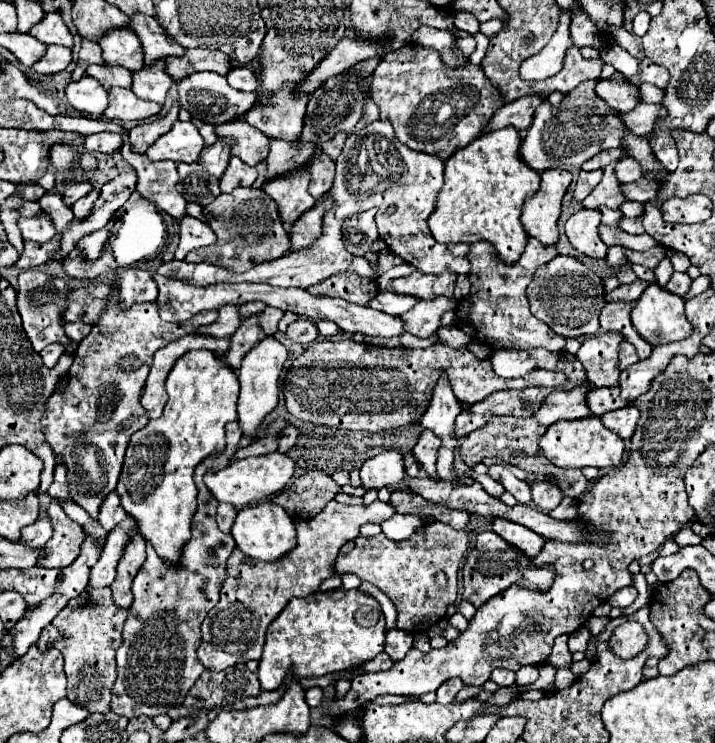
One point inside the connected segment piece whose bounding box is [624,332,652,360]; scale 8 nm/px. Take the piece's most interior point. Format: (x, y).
(643, 348)

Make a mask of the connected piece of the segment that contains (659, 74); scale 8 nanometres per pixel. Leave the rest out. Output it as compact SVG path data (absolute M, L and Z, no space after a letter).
M648 58L640 60L640 74L638 74L640 82L650 82L650 84L654 84L658 88L666 88L668 78L670 78L670 74L668 74L668 70L664 66L658 66Z

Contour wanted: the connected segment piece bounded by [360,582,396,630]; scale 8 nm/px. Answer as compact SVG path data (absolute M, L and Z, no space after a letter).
M362 582L360 590L372 594L372 596L380 602L382 612L384 612L384 618L386 618L386 630L394 630L394 628L396 628L396 608L394 608L392 600L390 600L382 590L378 590L376 586L372 586L370 582Z

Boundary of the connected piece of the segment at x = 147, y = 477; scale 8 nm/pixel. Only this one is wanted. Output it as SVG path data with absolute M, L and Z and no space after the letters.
M192 350L184 354L166 380L168 404L158 420L150 420L142 430L138 430L126 450L126 458L122 464L122 472L118 478L116 492L122 500L128 516L136 520L138 532L150 542L156 554L164 560L164 564L176 566L182 554L184 544L190 540L190 522L196 512L196 494L198 488L194 484L194 468L206 460L208 456L220 454L224 450L224 426L238 418L236 402L238 402L238 378L232 368L224 364L224 360L216 358L208 350Z

